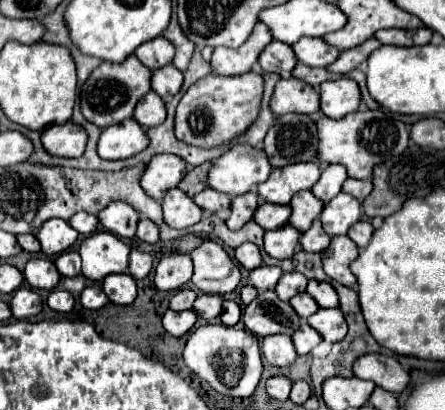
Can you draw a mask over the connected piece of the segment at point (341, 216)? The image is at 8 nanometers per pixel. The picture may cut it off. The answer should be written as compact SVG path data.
M339 192L331 202L327 202L319 216L329 236L347 234L351 224L355 224L359 218L361 218L361 202L345 192Z

